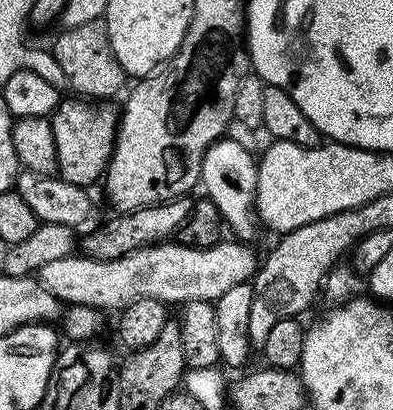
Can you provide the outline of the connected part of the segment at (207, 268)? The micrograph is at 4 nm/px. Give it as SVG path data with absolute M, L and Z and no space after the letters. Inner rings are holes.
M225 238L210 248L189 248L180 242L148 244L114 260L93 260L84 254L74 254L43 266L35 279L65 306L82 304L98 310L120 310L136 300L158 300L166 306L184 306L192 300L216 302L231 286L252 281L259 256L249 247L248 243Z

